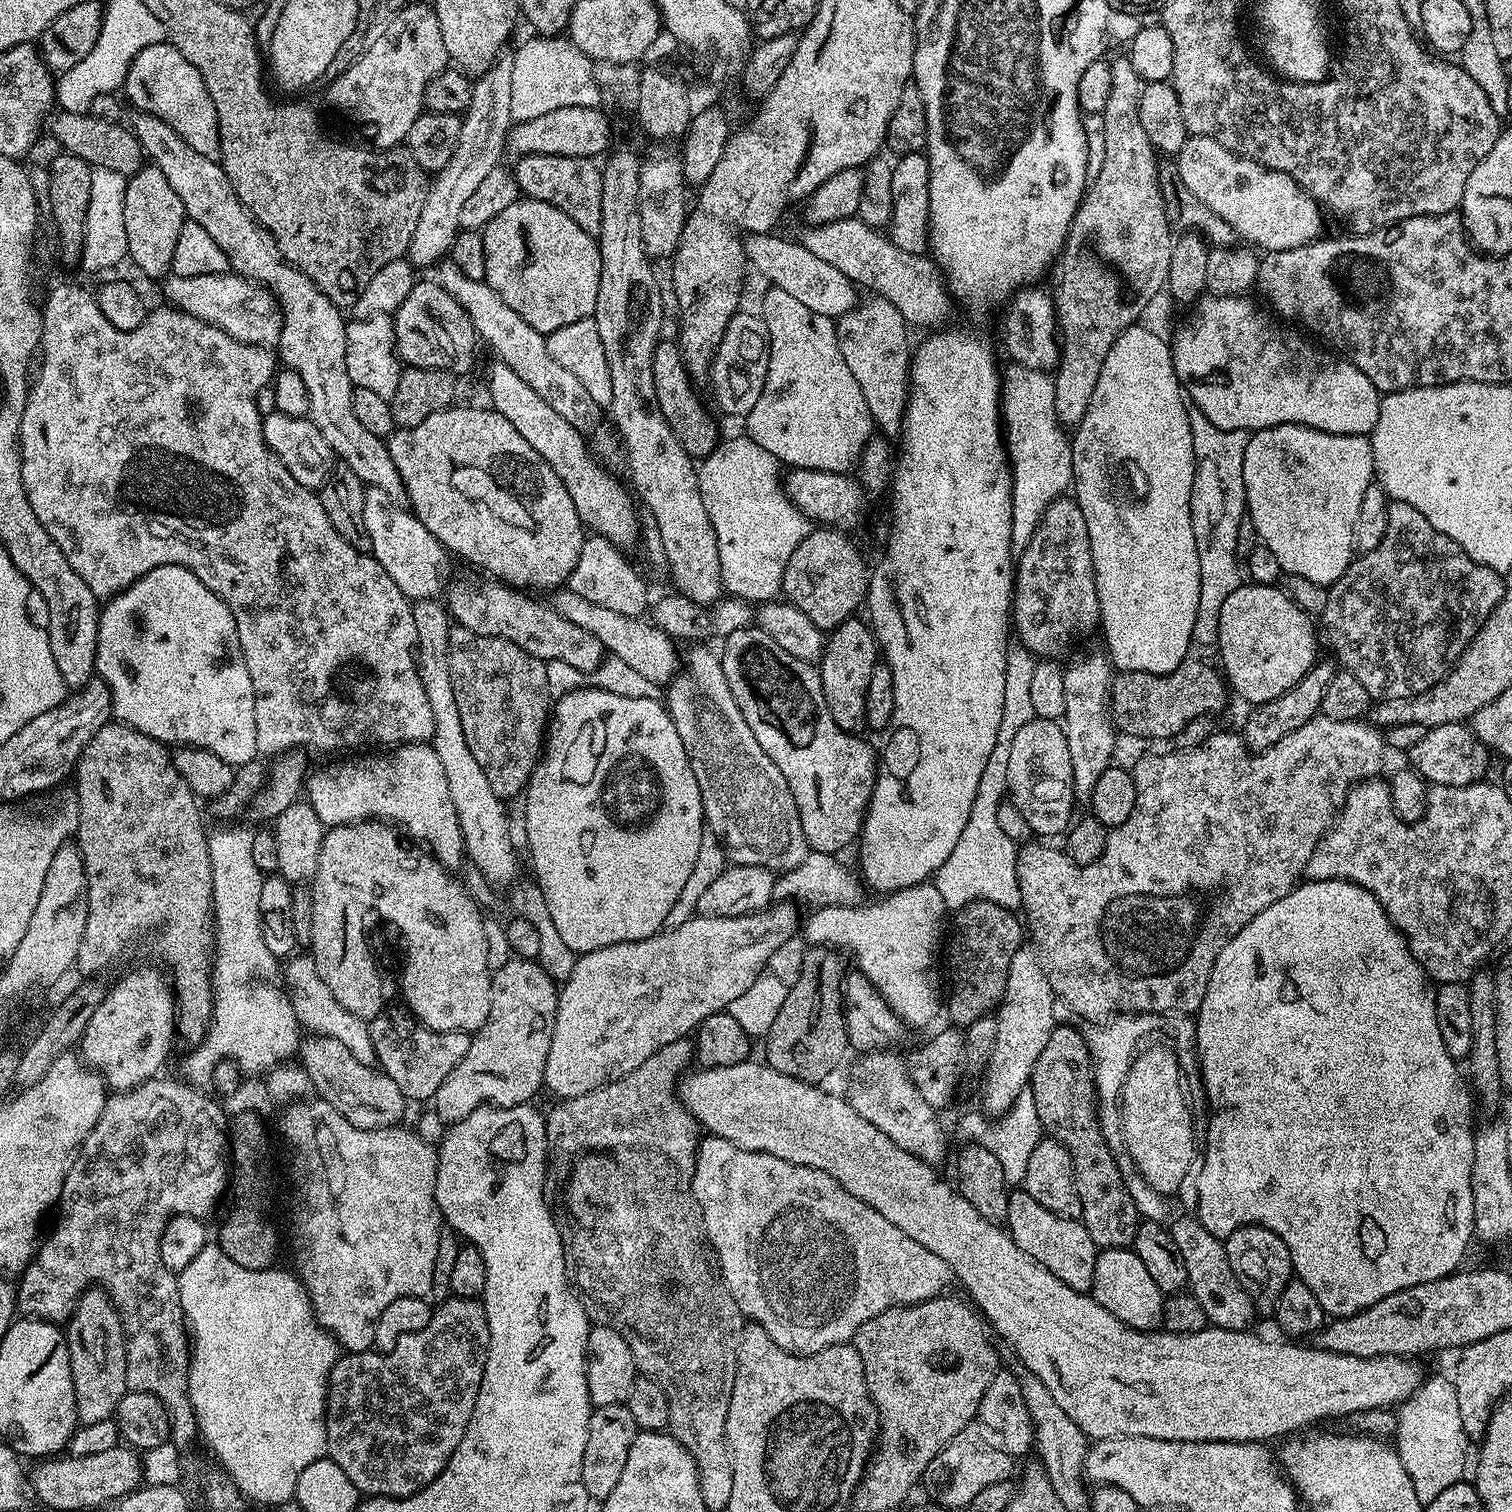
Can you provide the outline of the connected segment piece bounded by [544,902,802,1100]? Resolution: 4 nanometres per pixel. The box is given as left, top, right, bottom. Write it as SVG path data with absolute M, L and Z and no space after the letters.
M779 902L773 903L762 912L751 912L745 916L735 916L734 918L718 918L717 916L697 914L691 920L682 922L682 926L661 930L650 938L642 938L634 942L622 942L614 946L606 946L602 950L577 955L576 965L570 978L563 981L558 992L560 1001L556 1007L556 1021L550 1042L550 1054L546 1054L544 1088L547 1091L552 1091L560 1100L581 1096L590 1090L598 1090L634 1070L638 1070L638 1066L642 1066L642 1062L646 1062L646 1058L658 1054L658 1050L662 1050L662 1046L691 1037L695 1033L696 1027L706 1018L710 1018L710 1014L725 1011L730 1006L730 1002L734 1002L734 998L746 994L746 990L750 990L750 986L754 986L756 979L765 971L770 954L774 954L774 950L778 950L778 946L782 946L782 942L786 942L791 936L797 935L801 920L802 916L796 913L794 905L779 904Z

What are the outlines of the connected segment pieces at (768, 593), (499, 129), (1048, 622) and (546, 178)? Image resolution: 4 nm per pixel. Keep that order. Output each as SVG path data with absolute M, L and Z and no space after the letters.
M740 434L733 440L721 439L715 450L703 457L698 475L702 502L718 538L718 562L722 564L723 591L737 600L771 601L775 597L772 595L779 593L784 587L786 562L790 562L790 554L794 554L794 550L798 550L798 542L802 542L802 538L806 538L814 530L813 521L807 520L784 493L780 461L762 450L758 442Z
M504 50L489 68L479 73L473 83L472 101L460 122L458 146L454 146L450 162L446 162L443 170L431 177L418 226L414 226L414 238L410 238L406 256L417 269L431 269L451 253L456 234L461 231L458 217L462 205L470 199L470 194L474 194L474 189L482 183L486 174L490 174L490 170L501 167L503 160L500 159L506 156L507 134L514 123L510 114L513 74L514 55Z
M1071 495L1057 497L1042 514L1030 542L1019 549L1018 563L1014 568L1012 585L1012 611L1010 624L1021 645L1037 658L1060 658L1067 650L1072 635L1077 632L1084 636L1087 632L1100 628L1100 603L1096 593L1094 566L1090 554L1090 538L1086 530L1086 518L1082 518L1082 510Z
M536 154L519 157L514 171L521 193L529 200L541 200L550 206L558 206L562 214L570 214L586 234L599 237L602 222L602 178L604 173L595 159L587 156L559 156Z

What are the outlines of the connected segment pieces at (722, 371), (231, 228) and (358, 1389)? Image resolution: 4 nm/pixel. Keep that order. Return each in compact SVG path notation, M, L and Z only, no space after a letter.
M737 311L728 323L721 340L722 351L712 360L708 379L719 408L740 418L745 417L758 402L762 386L765 385L766 370L769 368L768 331L763 317L744 311Z
M140 112L133 118L132 124L131 127L134 129L134 135L142 152L152 159L149 161L155 167L160 168L162 174L166 174L166 182L170 182L174 194L178 194L178 198L182 198L185 217L198 222L198 226L202 226L202 230L206 230L206 234L210 234L210 238L214 238L214 242L218 242L218 246L222 246L222 250L228 255L231 271L235 275L243 276L244 279L263 286L275 297L282 317L278 345L279 359L282 361L283 367L293 368L298 374L298 378L302 378L302 382L306 382L306 390L310 394L308 416L314 422L314 426L318 426L322 438L326 438L333 457L338 458L343 467L354 470L354 474L358 474L360 481L367 487L377 488L390 494L390 498L394 501L403 501L405 499L404 483L398 474L398 466L394 466L394 458L390 458L387 443L381 437L370 434L370 430L366 430L366 426L362 426L362 422L358 422L358 418L354 418L353 386L350 382L350 374L346 374L345 313L337 308L334 302L330 302L330 298L326 298L326 294L322 294L322 290L318 290L318 286L314 286L314 282L310 278L306 278L285 261L278 250L276 240L265 228L252 219L251 212L245 208L236 191L232 189L232 183L229 182L221 164L213 157L198 154L198 150L191 148L159 116L154 116L150 112Z
M452 1296L433 1307L430 1322L422 1330L402 1334L394 1350L341 1355L328 1379L328 1401L324 1407L327 1459L342 1466L346 1478L368 1498L392 1496L401 1500L434 1482L450 1454L454 1454L458 1442L462 1442L470 1414L474 1414L489 1342L490 1330L483 1303L476 1298Z

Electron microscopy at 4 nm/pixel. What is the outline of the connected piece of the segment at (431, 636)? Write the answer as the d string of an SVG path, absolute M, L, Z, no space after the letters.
M436 598L415 601L412 613L416 627L415 653L420 677L424 683L426 698L430 702L430 714L434 718L434 734L430 743L446 774L446 786L450 790L450 802L454 802L454 810L458 814L467 859L472 859L473 864L484 875L486 883L507 889L517 879L518 848L510 838L510 814L504 810L505 801L496 796L494 790L490 790L490 782L486 782L486 774L482 774L474 754L470 754L470 746L466 746L466 734L462 734L462 718L458 718L458 702L454 702L454 686L450 686L448 669L450 613Z

